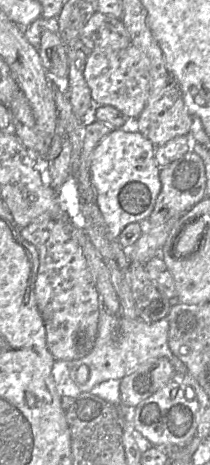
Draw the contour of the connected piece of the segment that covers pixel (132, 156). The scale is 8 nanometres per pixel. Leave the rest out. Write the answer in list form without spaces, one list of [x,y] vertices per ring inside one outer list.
[[[114,129],[95,147],[91,177],[97,203],[111,235],[118,239],[130,223],[142,222],[153,211],[161,191],[160,167],[155,159],[156,146],[139,131]]]

